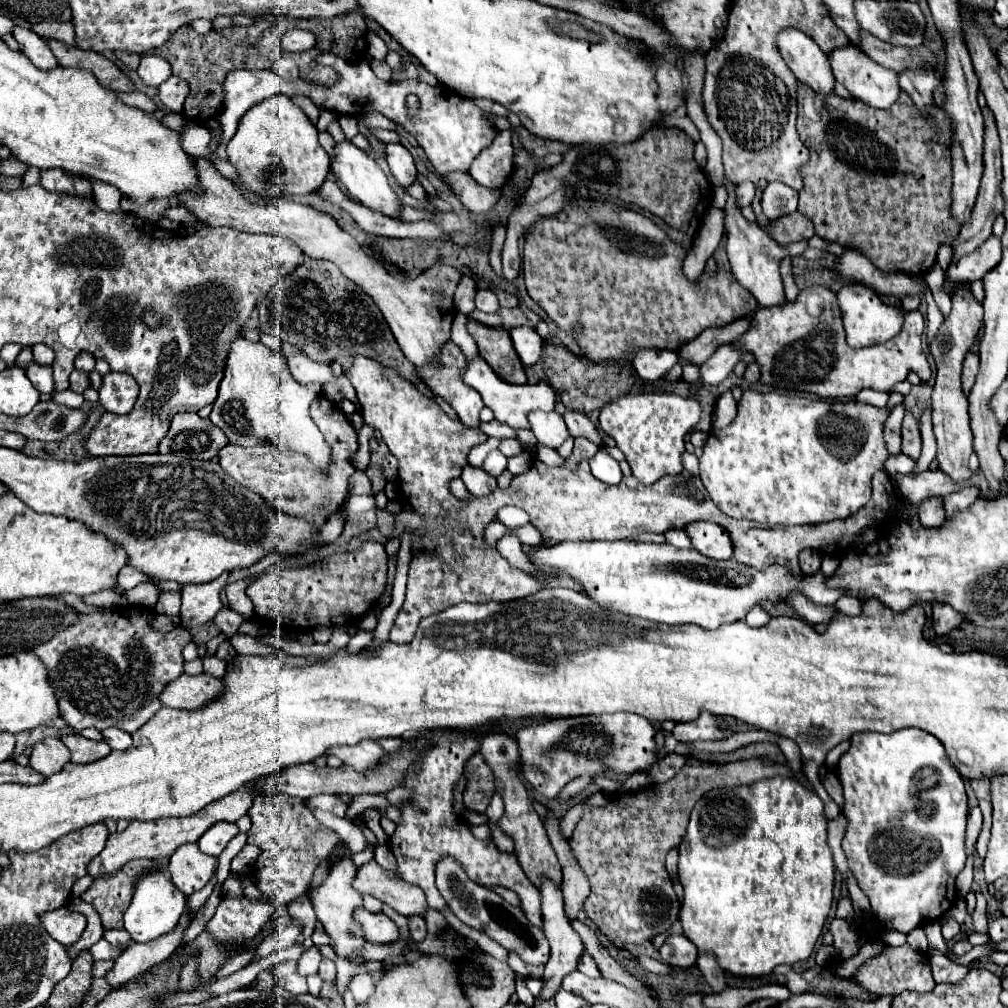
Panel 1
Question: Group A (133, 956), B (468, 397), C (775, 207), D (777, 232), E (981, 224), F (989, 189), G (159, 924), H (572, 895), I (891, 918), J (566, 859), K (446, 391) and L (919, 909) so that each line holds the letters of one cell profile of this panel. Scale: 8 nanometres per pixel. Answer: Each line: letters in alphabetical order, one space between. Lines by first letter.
A
B K
C
D
E F
G
H J
I L

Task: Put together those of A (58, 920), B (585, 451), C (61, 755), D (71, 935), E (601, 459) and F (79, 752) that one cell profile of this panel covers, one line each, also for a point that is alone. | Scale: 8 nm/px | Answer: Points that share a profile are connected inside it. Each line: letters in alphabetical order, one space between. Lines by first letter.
A D
B
C
E
F

